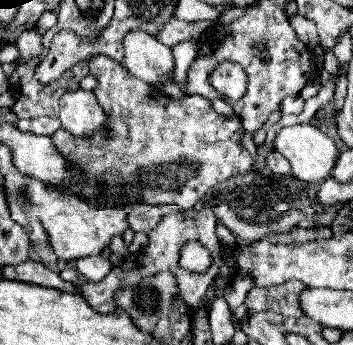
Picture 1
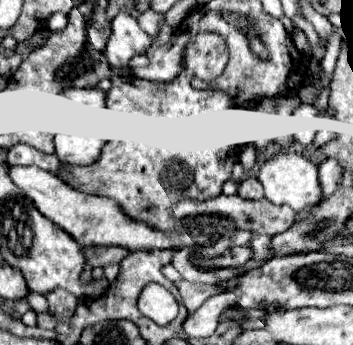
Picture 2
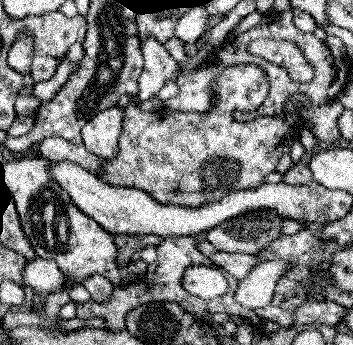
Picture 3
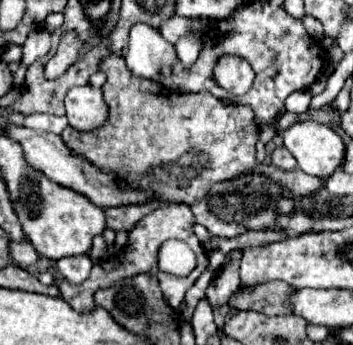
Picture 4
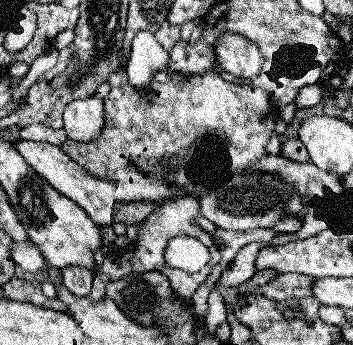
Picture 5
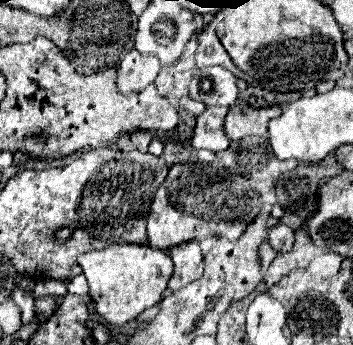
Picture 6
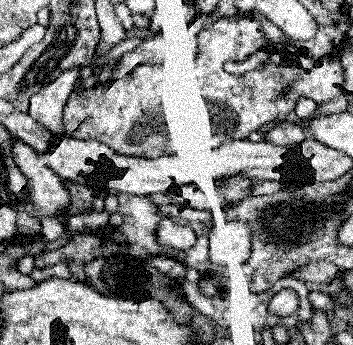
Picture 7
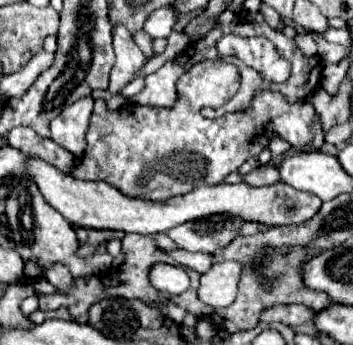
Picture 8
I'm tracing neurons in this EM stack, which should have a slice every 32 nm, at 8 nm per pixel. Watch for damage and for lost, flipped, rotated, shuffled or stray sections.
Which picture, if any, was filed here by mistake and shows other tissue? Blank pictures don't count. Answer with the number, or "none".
6

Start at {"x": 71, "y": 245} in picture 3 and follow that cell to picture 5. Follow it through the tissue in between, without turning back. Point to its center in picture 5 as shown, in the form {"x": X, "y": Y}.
{"x": 64, "y": 232}

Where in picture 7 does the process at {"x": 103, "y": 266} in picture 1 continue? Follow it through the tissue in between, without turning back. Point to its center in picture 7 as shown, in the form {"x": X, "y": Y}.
{"x": 53, "y": 229}

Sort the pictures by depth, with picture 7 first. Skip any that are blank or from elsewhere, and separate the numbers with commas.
7, 8, 3, 2, 5, 4, 1

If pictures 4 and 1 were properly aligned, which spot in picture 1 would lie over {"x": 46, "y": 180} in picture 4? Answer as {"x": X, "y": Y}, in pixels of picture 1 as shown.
{"x": 39, "y": 182}

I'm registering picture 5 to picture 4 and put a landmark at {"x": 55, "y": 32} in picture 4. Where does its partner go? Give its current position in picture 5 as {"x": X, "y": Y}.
{"x": 63, "y": 47}

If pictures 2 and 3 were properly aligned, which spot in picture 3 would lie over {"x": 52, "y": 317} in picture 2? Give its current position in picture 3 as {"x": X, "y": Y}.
{"x": 92, "y": 305}

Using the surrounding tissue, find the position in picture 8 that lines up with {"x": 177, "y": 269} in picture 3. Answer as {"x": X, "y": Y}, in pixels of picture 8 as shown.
{"x": 141, "y": 265}

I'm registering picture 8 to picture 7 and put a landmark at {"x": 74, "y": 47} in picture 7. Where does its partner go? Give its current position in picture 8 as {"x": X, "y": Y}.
{"x": 88, "y": 73}

